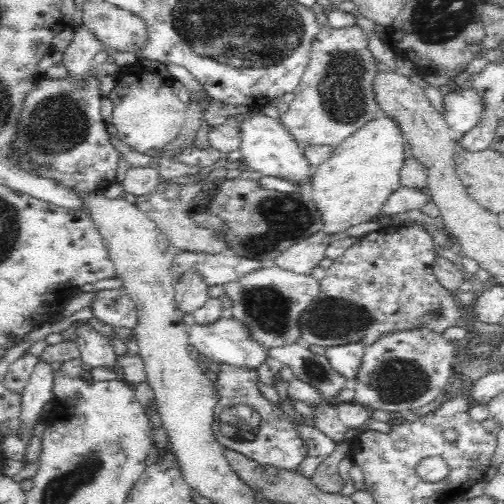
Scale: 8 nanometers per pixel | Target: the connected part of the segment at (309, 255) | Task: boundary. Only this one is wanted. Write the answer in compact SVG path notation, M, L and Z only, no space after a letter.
M321 232L314 233L284 250L273 264L297 275L310 275L312 268L324 259L326 246L334 240L339 240L338 234L324 236Z

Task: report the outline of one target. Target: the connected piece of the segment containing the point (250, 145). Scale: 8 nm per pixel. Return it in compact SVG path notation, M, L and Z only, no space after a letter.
M248 114L235 122L240 135L239 150L241 158L250 170L257 170L266 176L290 176L295 180L303 180L307 183L311 175L308 161L304 158L302 149L296 146L291 136L285 131L279 119L268 115Z

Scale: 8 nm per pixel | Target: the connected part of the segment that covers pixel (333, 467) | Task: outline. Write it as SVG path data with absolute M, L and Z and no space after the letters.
M349 443L337 444L336 448L326 456L324 462L317 464L311 479L321 490L327 493L338 493L344 486L339 476L338 463L349 456Z

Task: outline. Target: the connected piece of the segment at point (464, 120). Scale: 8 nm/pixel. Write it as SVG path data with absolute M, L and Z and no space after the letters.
M457 87L442 95L442 115L448 126L458 132L468 132L477 123L481 111L480 101L472 88Z

